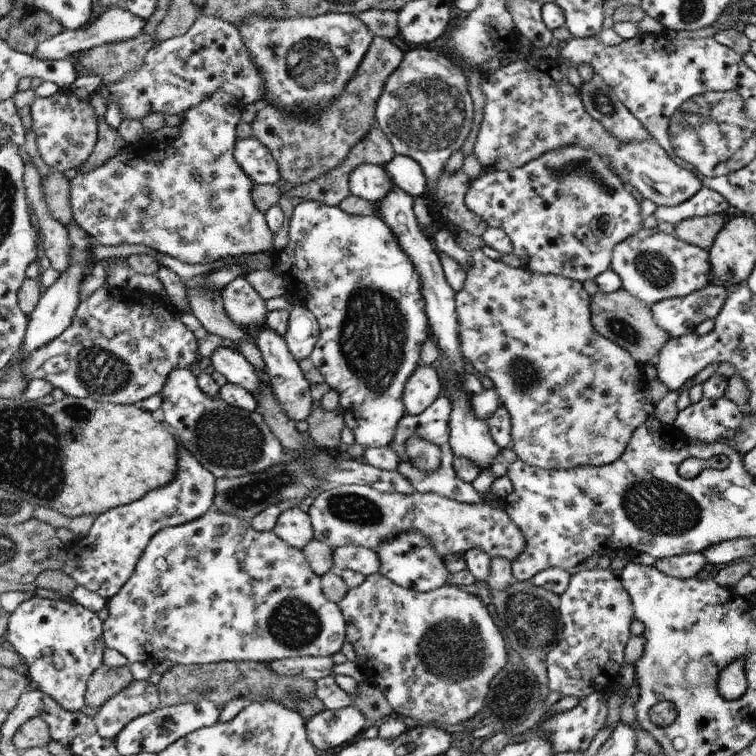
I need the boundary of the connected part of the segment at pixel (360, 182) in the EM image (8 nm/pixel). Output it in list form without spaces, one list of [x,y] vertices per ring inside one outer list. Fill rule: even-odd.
[[[359,164],[349,176],[349,192],[355,197],[377,203],[391,188],[393,182],[380,165]]]

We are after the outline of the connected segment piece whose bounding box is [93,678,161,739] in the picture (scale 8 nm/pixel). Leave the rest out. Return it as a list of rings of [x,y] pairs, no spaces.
[[[135,680],[100,706],[93,717],[98,734],[114,739],[135,718],[161,706],[158,686],[149,680]]]

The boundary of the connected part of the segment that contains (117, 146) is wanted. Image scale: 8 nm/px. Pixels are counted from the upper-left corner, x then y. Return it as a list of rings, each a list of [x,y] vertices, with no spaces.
[[[98,121],[97,141],[92,154],[86,159],[86,162],[80,167],[79,171],[89,171],[97,166],[103,165],[104,161],[111,159],[124,150],[128,143],[120,136],[117,129],[110,126],[100,126]]]

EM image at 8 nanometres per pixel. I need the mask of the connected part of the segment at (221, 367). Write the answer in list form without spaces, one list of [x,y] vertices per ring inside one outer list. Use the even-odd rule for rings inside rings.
[[[219,346],[209,357],[216,372],[225,376],[228,383],[238,384],[254,396],[261,389],[261,372],[238,349]]]

